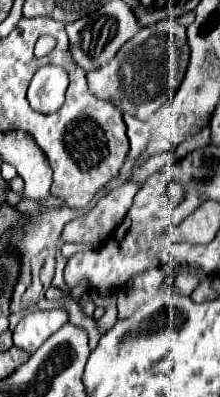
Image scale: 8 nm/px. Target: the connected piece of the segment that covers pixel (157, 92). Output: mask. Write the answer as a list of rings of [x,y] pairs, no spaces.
[[[168,18],[156,22],[152,26],[140,28],[140,32],[128,40],[114,60],[94,72],[90,72],[88,86],[90,92],[106,102],[112,102],[126,114],[134,118],[148,120],[160,106],[170,104],[180,82],[184,80],[188,68],[188,42],[186,42],[186,28],[176,20]]]

